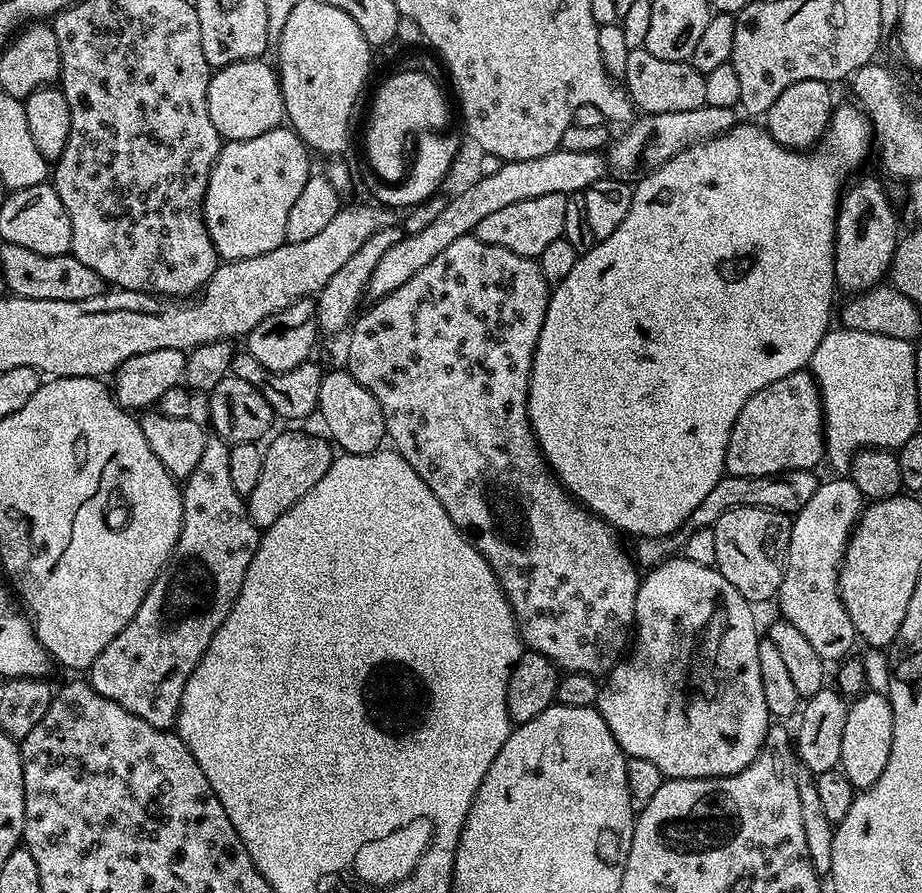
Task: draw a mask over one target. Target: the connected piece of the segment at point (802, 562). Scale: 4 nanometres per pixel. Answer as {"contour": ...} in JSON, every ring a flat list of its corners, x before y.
{"contour":[[851,478,832,479,836,480,828,480,825,484,824,481,817,483,814,498,810,498,810,502,806,502,806,506,802,506,802,510,791,517,788,557,784,559,784,577,780,583,778,601,780,600,779,615,810,641,810,646,818,650,822,659,826,662,840,662,858,644,854,622,850,622,850,614,846,614,846,606,840,597,840,567,848,549,848,538,860,520,860,513,866,507,866,497,860,493,858,486,854,486]]}

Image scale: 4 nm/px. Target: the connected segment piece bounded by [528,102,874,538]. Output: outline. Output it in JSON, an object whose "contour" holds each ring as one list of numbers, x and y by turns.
{"contour":[[849,102,849,104,842,105,841,108,839,105,833,111,828,130,824,133,824,139,811,150,796,151,783,148,778,142,774,142,774,138,768,131,761,125,760,128,756,125,759,123,748,123,752,124,737,123,736,127,729,132,724,132,721,136,715,136,713,140,707,140,704,144,696,144,693,148,678,153,674,158,667,160,661,168,655,168,641,180,635,181,630,202,630,214,626,214,626,218,622,218,622,226,618,226,618,230,614,230,614,234,610,234,610,238,593,244,589,252,577,255,574,270,570,270,570,274,566,274,566,278,558,281,548,297,546,318,542,322,542,334,538,334,538,342,532,359,532,377,528,383,528,417,532,423,532,432,536,436,536,444,540,448,540,453,547,460,549,468,552,469,552,475,559,480,565,492,577,504,583,504,588,511,599,516,600,519,605,520,607,524,612,525,621,533,627,534,629,532,632,538,670,536,679,533,679,528,691,521,694,510,698,510,702,498,706,498,706,494,710,494,710,490,714,490,720,477,725,475,726,446,730,442,730,430,734,430,734,422,738,418,738,414,742,414,742,406,746,402,750,402,750,398,754,398,754,394,758,394,758,390,770,386,770,382,778,382,778,378,786,378,786,374,805,371,812,363,814,350,818,350,818,342,822,342,822,338,830,330,831,324,828,323,834,320,832,295,837,295,838,292,836,271,834,270,836,211,840,209,840,197,846,187,846,181,857,171,855,168,867,158,868,147,870,149,873,147,872,126,868,123,868,117,860,111,855,103]]}

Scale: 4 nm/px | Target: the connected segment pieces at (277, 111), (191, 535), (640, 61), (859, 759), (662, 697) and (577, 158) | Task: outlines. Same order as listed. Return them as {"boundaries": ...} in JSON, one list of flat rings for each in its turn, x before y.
{"boundaries":[[[263,59,243,60,227,64,213,71,208,83,208,113,214,130,225,141,258,138,266,130,274,130,285,123,284,99,277,69,264,64]],[[208,439,202,458,198,458,198,466,194,466,188,479,183,481,182,495,184,517,172,556,150,586,142,606,138,606,138,614,134,614,126,630,98,654,90,669,91,686,102,694,102,698,118,702,118,706,130,710,130,714,138,714,138,718,150,722,155,728,171,729,175,725,182,690,206,654,218,626,226,622,226,614,230,614,242,590,242,578,246,578,250,558,254,558,262,535,261,529,248,516,245,497,234,490,230,479,230,447,225,441]],[[645,48,628,49,626,70,622,77,623,87,633,105,644,114,670,114,674,110,698,110,706,104,704,73,694,70,691,62,670,62,657,58]],[[868,690,857,695,849,703,838,768,846,774,846,778,850,778,853,788,857,790,869,788,874,786,874,782,878,782,878,778,882,778,882,770,886,770,886,758,890,758,893,738,894,714,887,696]],[[683,558,664,560,657,564,641,579,640,589,636,595,636,619,634,621,634,648,636,652,629,651,626,658,608,673,606,679,600,684,600,699,598,711,601,718,610,726,610,734,618,742,625,757,646,758,646,762,654,762,658,770,669,780,682,778,706,778,707,776,729,776,738,774,738,770,746,770,764,745,764,739,770,727,770,717,766,706,766,694,762,694,762,674,758,670,758,646,761,633,756,633,756,616,752,613,753,605,726,578,722,578,719,568,713,566,698,566,698,562,690,562]],[[557,150,550,154,542,154,542,158,526,158,525,160,509,160,501,163,495,174,486,174,458,197,447,201,445,210,426,230,418,234,405,235,386,254,374,268,374,274,368,283,367,295,373,301,381,300,386,294,398,290,422,270,422,266,430,266,450,242,458,242,458,238,475,233,478,222,482,218,503,210,505,206,514,206,514,202,526,202,526,198,542,198,542,194,562,194,568,196,574,192,583,192,594,182,605,179,606,160,600,152,574,154]]]}

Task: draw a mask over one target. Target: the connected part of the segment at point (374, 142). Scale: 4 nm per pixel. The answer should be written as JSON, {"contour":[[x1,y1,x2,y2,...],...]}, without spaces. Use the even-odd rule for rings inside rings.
{"contour":[[396,72,380,84,372,100,372,117,368,120,368,133,364,136,364,148,368,151,368,164,373,173,385,185,396,186,406,173,404,147,408,136,440,130,448,120,448,104,440,88,424,72]]}

